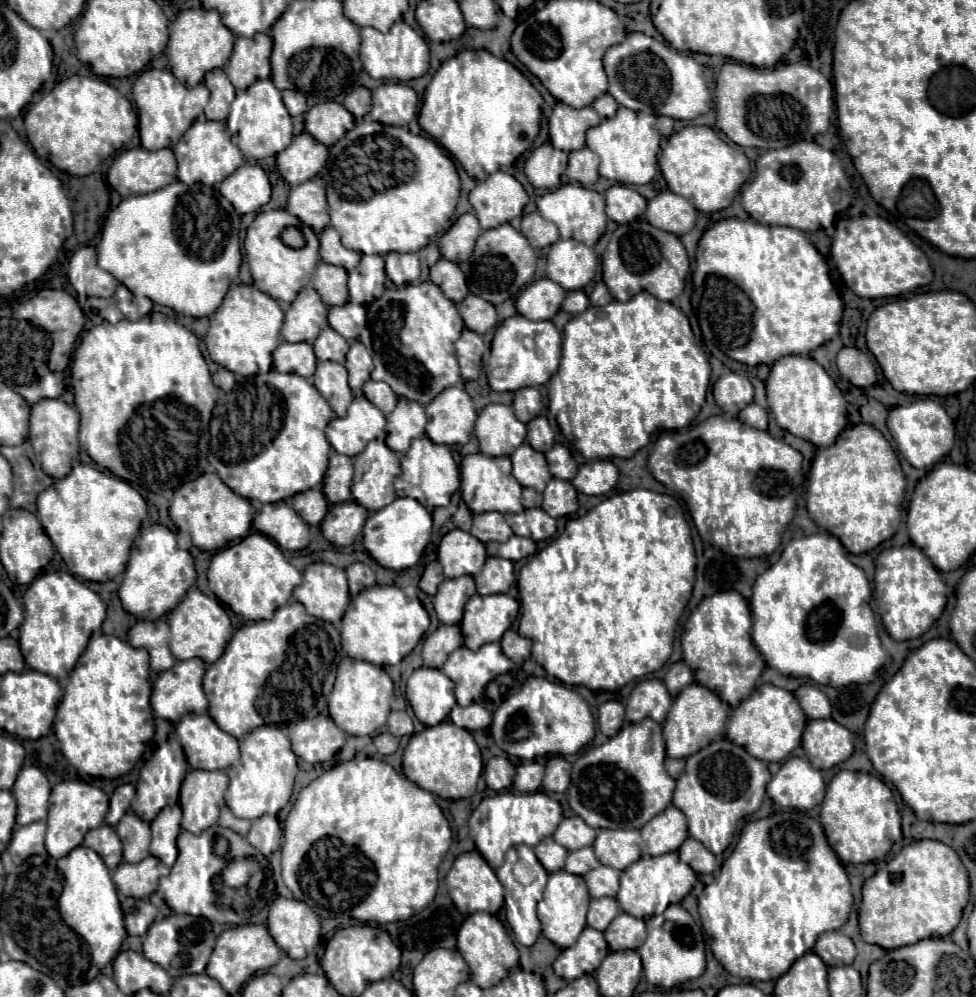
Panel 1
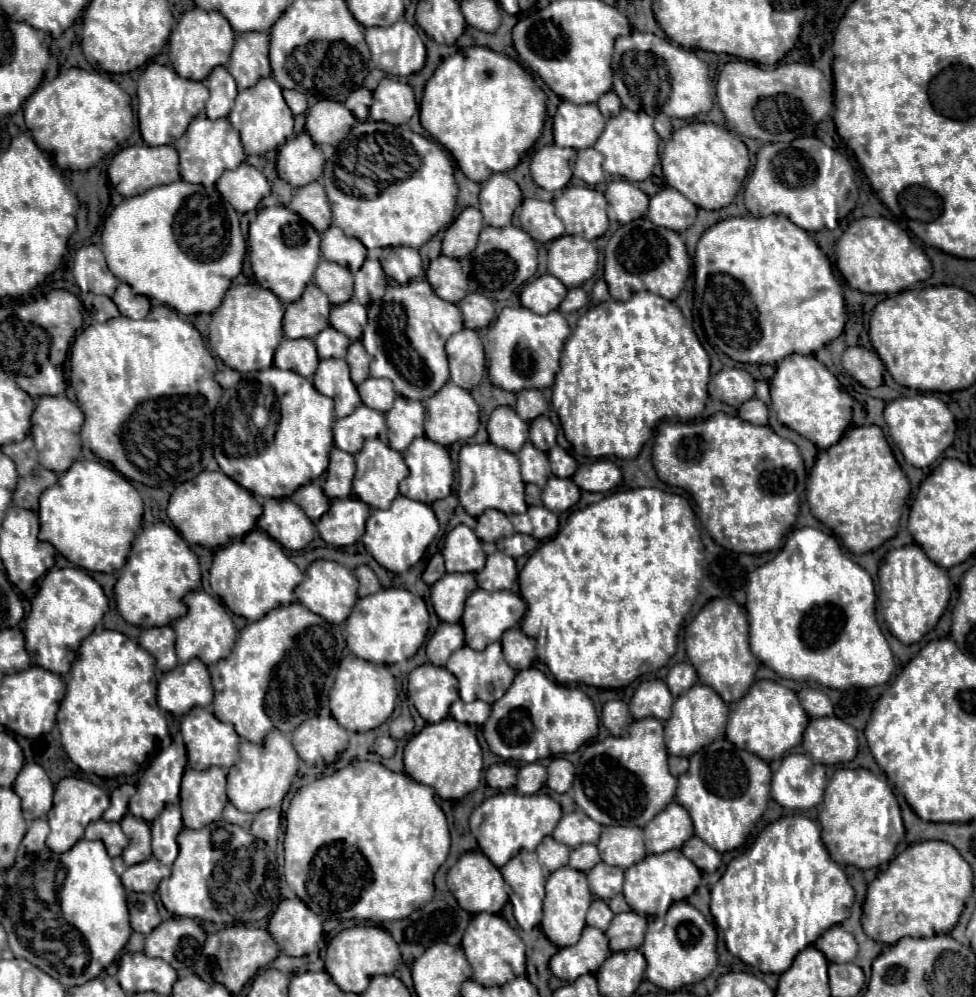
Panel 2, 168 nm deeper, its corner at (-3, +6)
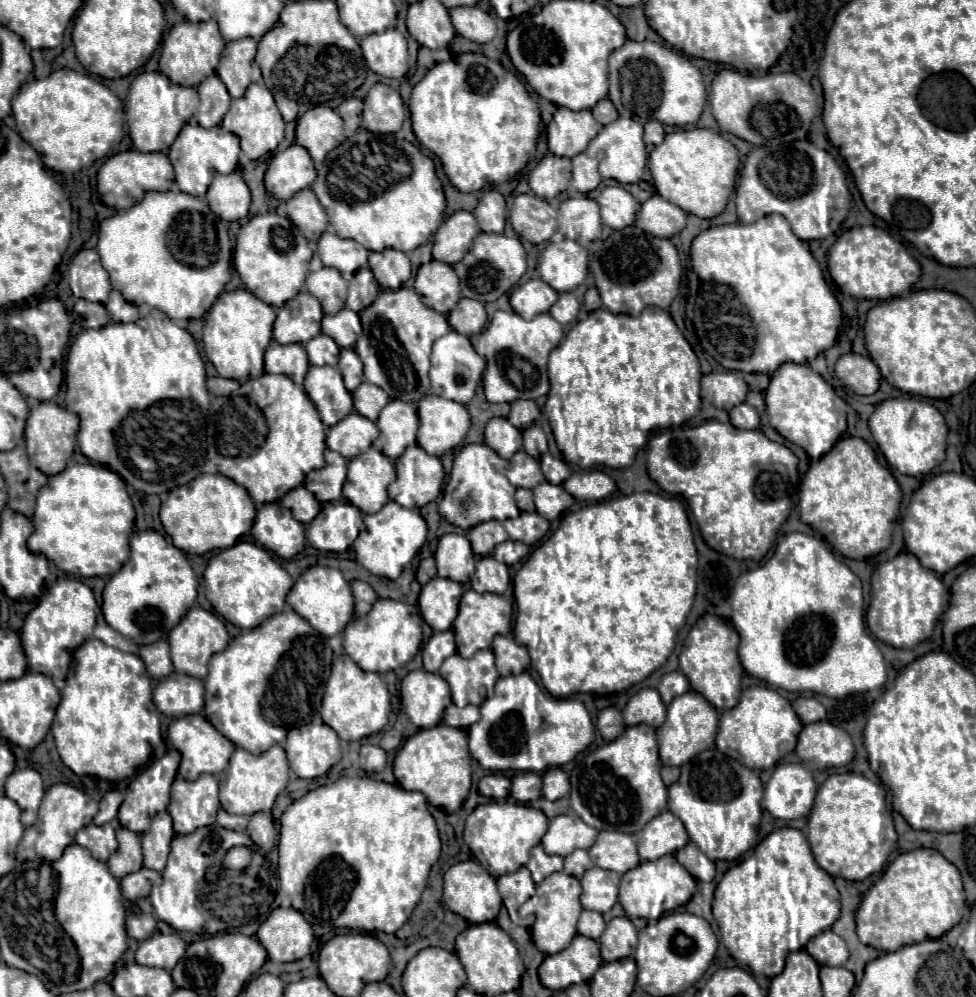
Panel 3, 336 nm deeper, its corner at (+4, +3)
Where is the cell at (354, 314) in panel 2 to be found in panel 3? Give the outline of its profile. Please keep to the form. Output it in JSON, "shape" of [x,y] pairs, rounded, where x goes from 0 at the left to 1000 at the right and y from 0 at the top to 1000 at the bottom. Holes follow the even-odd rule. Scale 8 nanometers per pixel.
{"shape":[[[357,309],[348,311],[342,317],[332,317],[330,321],[330,335],[340,337],[340,341],[344,341],[348,349],[363,349],[369,333],[369,319]]]}

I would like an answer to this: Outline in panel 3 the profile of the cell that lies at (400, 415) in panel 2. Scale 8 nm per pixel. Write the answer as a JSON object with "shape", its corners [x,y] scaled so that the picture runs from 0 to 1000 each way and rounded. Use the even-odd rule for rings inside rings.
{"shape":[[[412,401],[398,403],[398,407],[389,413],[385,427],[389,429],[389,436],[383,443],[383,448],[400,461],[406,461],[418,447],[426,445],[426,405],[418,405]]]}

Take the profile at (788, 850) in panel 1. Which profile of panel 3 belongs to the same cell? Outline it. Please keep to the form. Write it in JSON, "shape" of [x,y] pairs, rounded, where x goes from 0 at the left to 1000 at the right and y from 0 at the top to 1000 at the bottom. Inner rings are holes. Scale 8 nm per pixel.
{"shape":[[[799,830],[787,837],[775,851],[759,861],[734,889],[730,917],[738,931],[740,947],[746,951],[750,961],[768,971],[773,979],[793,981],[803,973],[803,963],[809,955],[826,949],[826,945],[848,933],[861,919],[861,897],[855,889],[852,879],[844,875],[828,851],[828,843],[820,832]]]}

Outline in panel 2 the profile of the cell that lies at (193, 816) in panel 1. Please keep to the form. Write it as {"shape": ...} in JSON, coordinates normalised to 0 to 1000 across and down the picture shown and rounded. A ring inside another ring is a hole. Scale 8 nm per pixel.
{"shape":[[[214,769],[210,773],[190,771],[185,783],[185,811],[188,825],[194,831],[206,831],[216,823],[226,821],[233,805],[233,777],[226,769]]]}

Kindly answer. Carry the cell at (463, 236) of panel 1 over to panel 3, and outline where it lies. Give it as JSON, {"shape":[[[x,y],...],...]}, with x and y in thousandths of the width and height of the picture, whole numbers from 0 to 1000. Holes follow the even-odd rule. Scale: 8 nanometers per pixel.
{"shape":[[[469,211],[447,231],[443,257],[455,265],[467,265],[475,259],[490,235],[488,219],[477,211]]]}

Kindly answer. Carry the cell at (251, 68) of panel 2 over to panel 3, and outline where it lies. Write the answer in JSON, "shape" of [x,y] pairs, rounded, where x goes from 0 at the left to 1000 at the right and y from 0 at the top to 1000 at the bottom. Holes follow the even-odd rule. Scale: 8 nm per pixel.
{"shape":[[[248,38],[232,44],[223,66],[223,76],[232,84],[234,94],[238,98],[250,96],[254,84],[258,82],[260,56],[262,56],[262,42],[258,38]]]}

